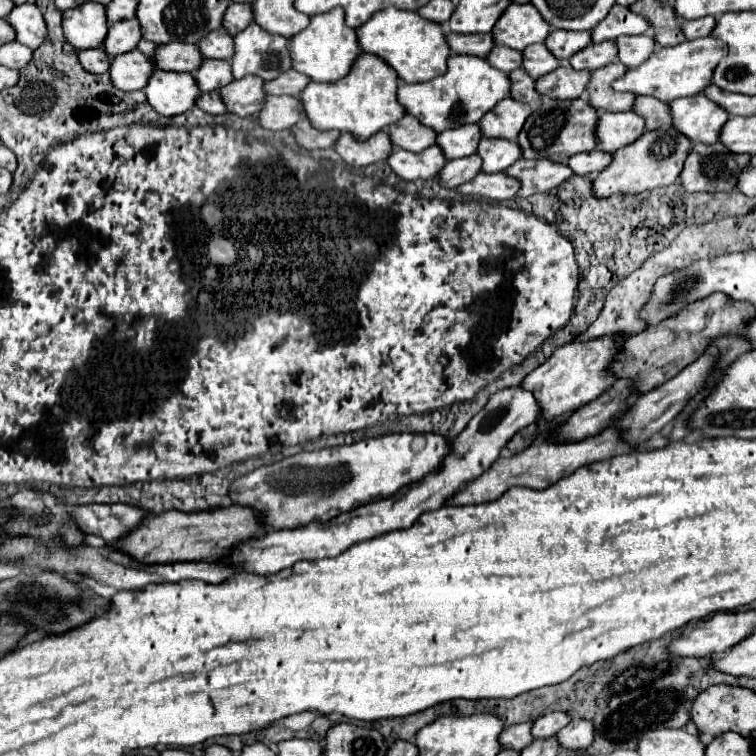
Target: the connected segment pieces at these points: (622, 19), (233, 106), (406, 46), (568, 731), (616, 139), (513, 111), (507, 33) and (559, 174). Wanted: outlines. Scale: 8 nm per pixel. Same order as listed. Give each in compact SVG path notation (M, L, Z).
M615 4L607 18L603 18L593 30L591 30L591 40L597 42L605 42L605 40L617 40L619 36L627 34L645 34L649 30L647 22L643 22L643 18L639 18L637 14L631 14L629 8Z
M247 76L241 80L233 80L227 86L219 88L221 100L227 106L227 112L237 116L251 116L259 112L263 104L263 80L255 76Z
M403 10L375 12L363 26L357 28L357 42L363 52L375 54L385 64L389 64L403 82L427 82L443 74L447 66L449 46L443 38L441 26L427 22L417 12L403 12Z
M571 720L555 738L567 750L585 750L593 742L593 726L587 720Z
M633 110L629 112L601 112L595 124L597 148L605 152L615 152L643 134L643 118Z
M505 98L479 120L481 134L487 138L515 140L529 114L531 114L529 104L521 104L515 102L513 98Z
M509 4L493 28L493 42L513 50L523 50L529 44L545 42L549 26L539 18L531 4Z
M521 158L513 166L509 166L505 174L521 182L521 188L517 192L517 196L521 198L527 198L537 192L547 192L559 186L561 182L565 182L569 176L573 176L565 164L557 164L545 158L543 160L523 160Z

